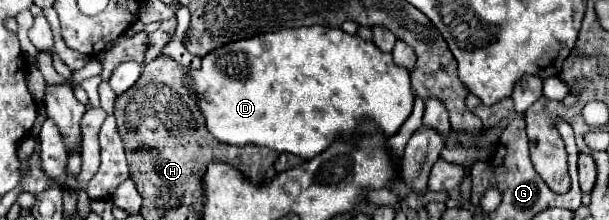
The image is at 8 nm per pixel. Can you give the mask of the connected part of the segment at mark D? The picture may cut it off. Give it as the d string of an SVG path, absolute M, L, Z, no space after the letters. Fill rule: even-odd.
M311 25L311 27L297 27L297 29L281 29L281 31L273 31L273 33L265 33L265 35L257 35L251 39L241 39L235 43L227 43L227 47L215 49L209 55L203 57L201 61L201 69L193 71L189 69L189 77L187 77L187 87L199 97L199 107L207 119L207 129L223 143L227 145L259 145L259 147L269 147L277 153L293 153L301 159L313 159L315 155L323 153L335 139L345 141L345 143L353 143L353 139L357 139L355 133L359 133L359 123L365 119L371 119L385 137L395 135L401 125L407 121L407 117L413 111L413 101L415 101L415 93L411 89L411 81L409 81L409 69L395 65L393 63L393 55L391 53L383 53L379 51L373 43L363 41L357 35L347 35L341 29L333 29L333 27L323 27L323 25Z

